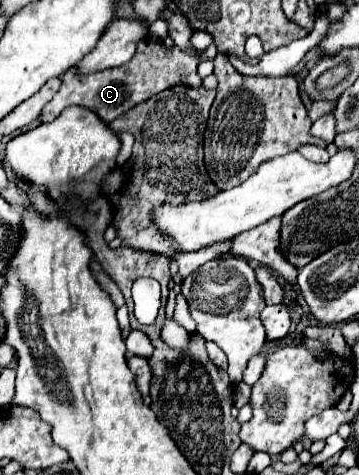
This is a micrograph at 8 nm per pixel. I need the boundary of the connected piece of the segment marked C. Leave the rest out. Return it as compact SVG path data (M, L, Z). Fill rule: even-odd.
M146 38L138 44L138 50L134 54L134 58L120 66L120 68L108 68L102 72L94 72L94 74L76 74L74 70L68 70L64 76L60 76L62 86L56 92L56 96L42 108L38 122L52 122L54 118L58 118L58 114L66 108L66 106L82 106L92 110L104 124L110 124L112 120L124 116L130 108L134 108L136 104L152 98L154 94L172 88L172 86L200 86L202 78L198 76L198 64L202 60L212 60L216 56L216 46L206 48L200 56L192 54L192 52L184 52L176 46L168 48L162 42L154 42L152 38Z

